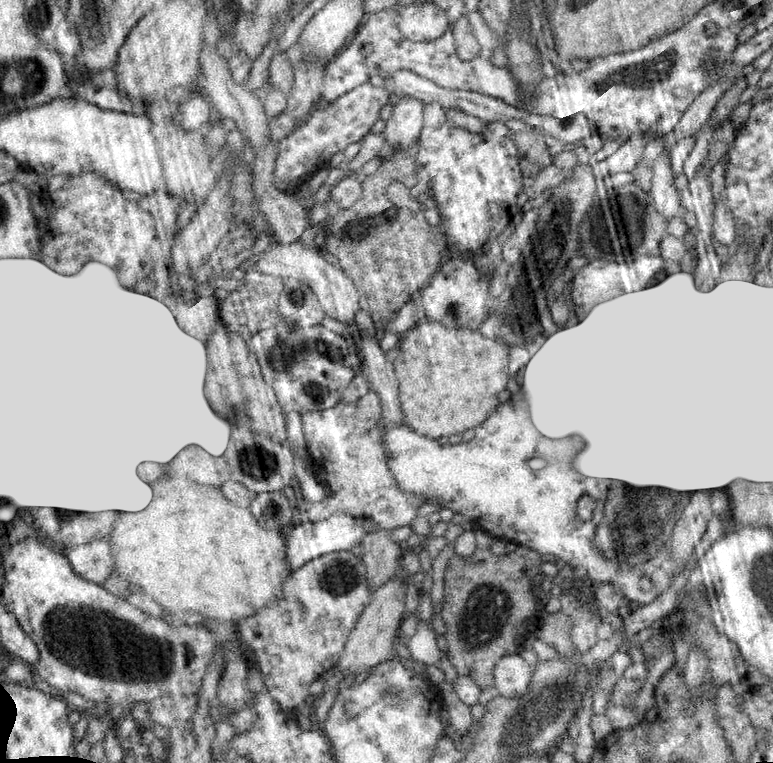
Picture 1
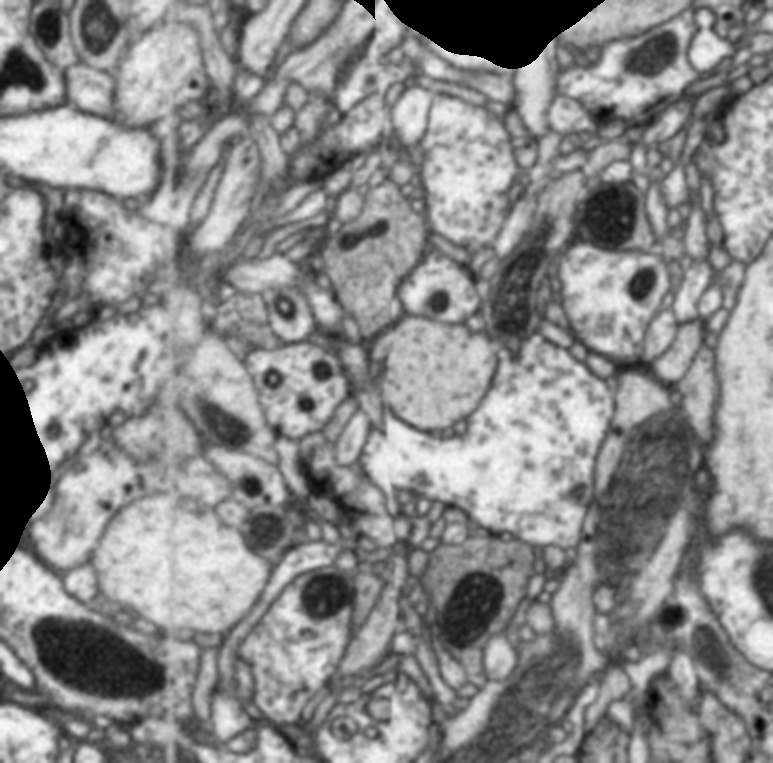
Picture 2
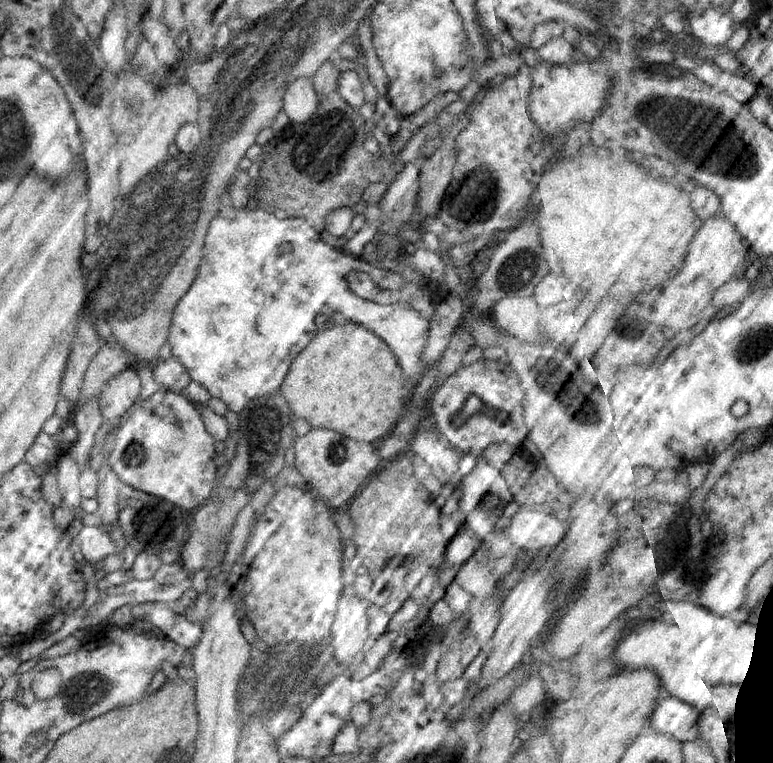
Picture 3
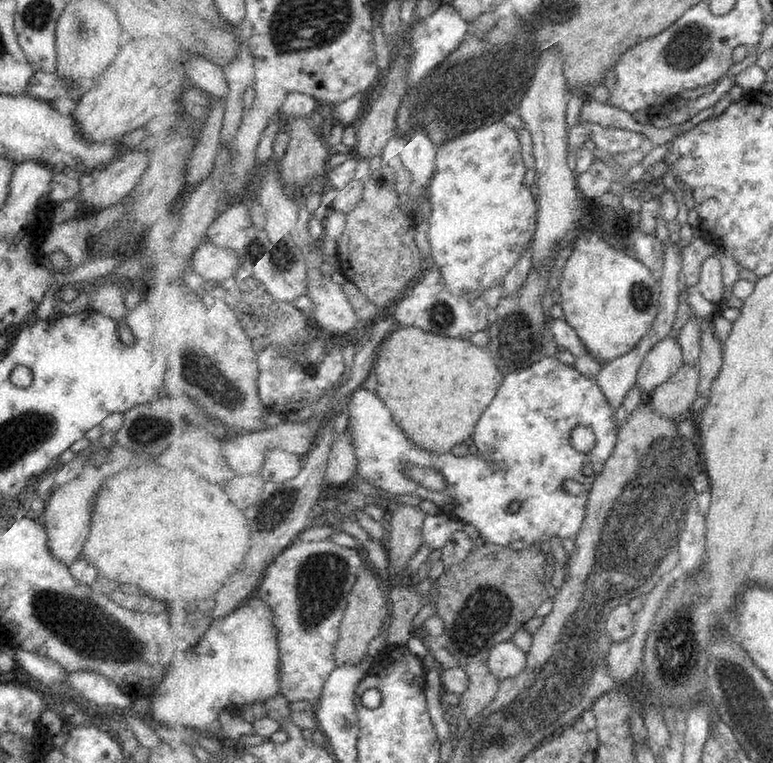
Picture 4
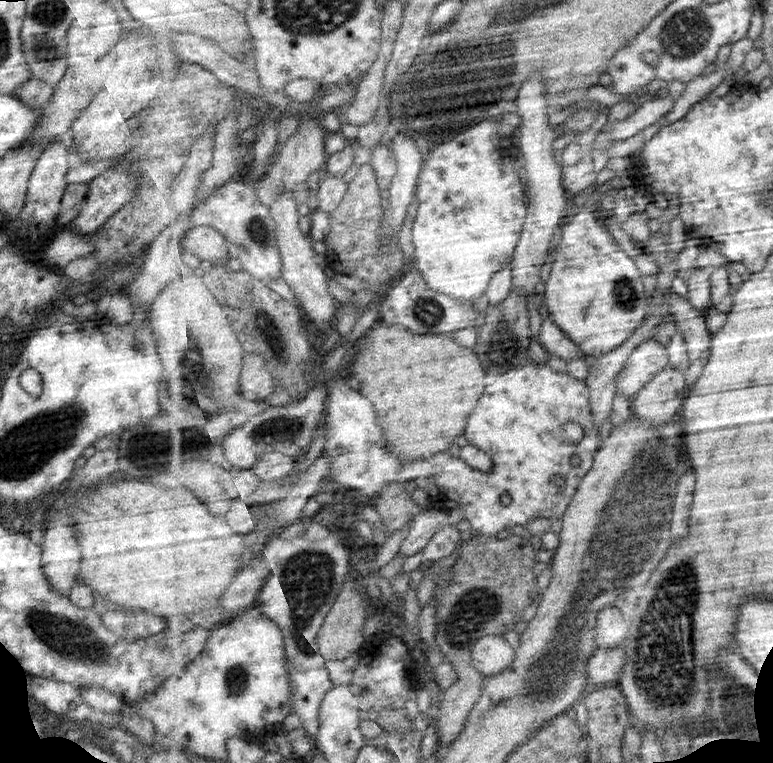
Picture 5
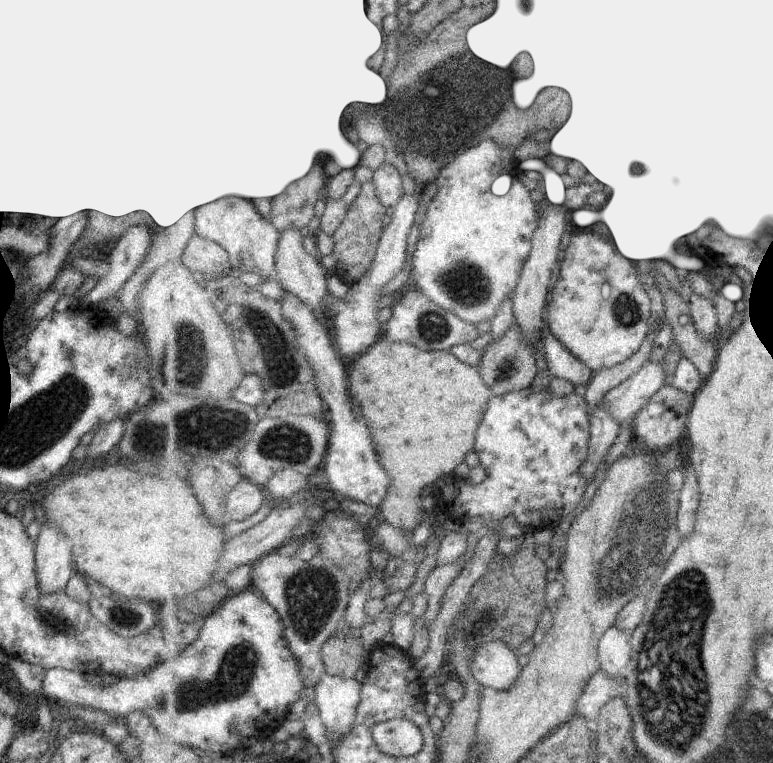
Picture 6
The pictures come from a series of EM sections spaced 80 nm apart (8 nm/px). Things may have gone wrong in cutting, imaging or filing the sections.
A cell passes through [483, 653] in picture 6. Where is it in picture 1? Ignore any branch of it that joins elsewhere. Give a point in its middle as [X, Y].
[513, 676]

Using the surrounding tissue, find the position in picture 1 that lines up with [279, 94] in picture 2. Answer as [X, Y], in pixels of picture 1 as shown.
[271, 84]

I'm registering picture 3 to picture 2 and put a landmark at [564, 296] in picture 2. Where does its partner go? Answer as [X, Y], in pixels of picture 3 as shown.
[208, 450]

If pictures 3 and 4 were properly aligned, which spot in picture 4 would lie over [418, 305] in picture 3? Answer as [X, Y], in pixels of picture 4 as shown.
[372, 466]

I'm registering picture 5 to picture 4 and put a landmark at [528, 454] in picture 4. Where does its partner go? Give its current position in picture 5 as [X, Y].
[516, 448]

